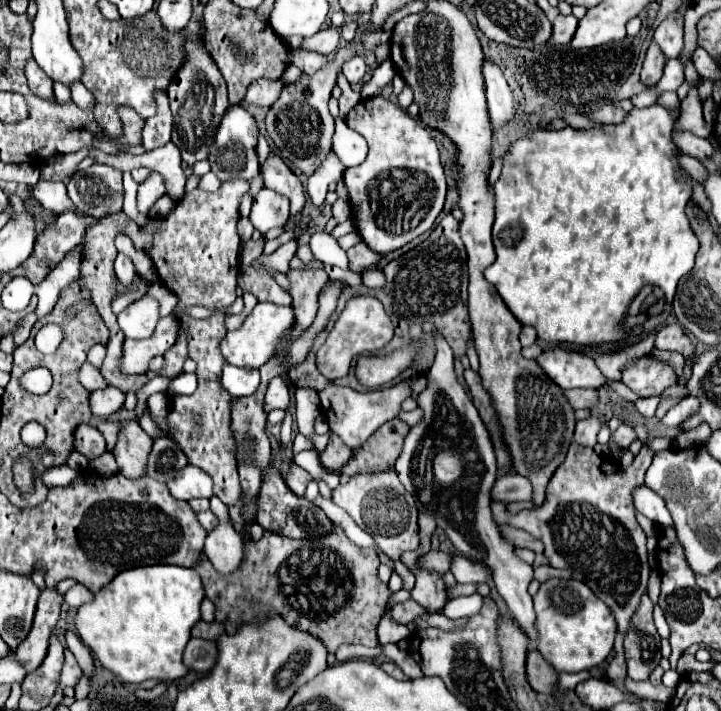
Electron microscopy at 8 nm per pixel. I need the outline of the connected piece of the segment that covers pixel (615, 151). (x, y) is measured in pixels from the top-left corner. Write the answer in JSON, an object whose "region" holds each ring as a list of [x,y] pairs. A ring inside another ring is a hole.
{"region":[[[653,104],[649,108],[637,110],[633,108],[621,124],[609,124],[609,126],[599,126],[599,128],[563,128],[559,132],[551,130],[533,130],[517,138],[515,142],[509,144],[505,156],[503,156],[503,170],[501,176],[495,184],[495,224],[493,224],[493,244],[497,252],[497,260],[485,270],[485,278],[497,288],[509,310],[515,314],[515,318],[521,324],[529,324],[537,330],[537,336],[545,342],[571,342],[577,346],[589,346],[589,344],[601,344],[601,342],[615,342],[615,340],[625,340],[631,334],[649,334],[655,332],[663,326],[665,318],[671,312],[671,302],[677,290],[677,282],[681,276],[689,274],[693,268],[695,254],[699,250],[699,240],[689,224],[689,218],[685,214],[685,206],[691,198],[691,182],[687,178],[677,178],[677,172],[681,172],[679,164],[679,150],[673,150],[673,140],[671,140],[671,128],[673,128],[673,114],[665,110],[659,104]],[[645,284],[653,284],[663,290],[665,298],[665,308],[657,316],[645,318],[643,324],[637,324],[633,328],[625,326],[629,306],[635,300],[635,296],[641,292]]]}

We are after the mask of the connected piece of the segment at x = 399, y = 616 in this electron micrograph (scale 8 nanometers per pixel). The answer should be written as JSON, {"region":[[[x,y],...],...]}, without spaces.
{"region":[[[405,600],[405,602],[399,602],[399,604],[391,604],[389,606],[389,612],[393,622],[397,624],[409,624],[413,622],[419,614],[425,614],[425,610],[415,602],[415,600]]]}

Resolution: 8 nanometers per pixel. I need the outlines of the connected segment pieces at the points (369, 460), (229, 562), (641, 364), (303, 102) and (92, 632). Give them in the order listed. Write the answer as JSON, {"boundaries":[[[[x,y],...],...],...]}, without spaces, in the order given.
{"boundaries":[[[[399,418],[383,424],[363,446],[357,446],[357,450],[353,450],[353,458],[345,464],[343,474],[351,478],[357,474],[383,472],[393,468],[409,430],[411,428]]],[[[211,498],[211,510],[219,518],[219,526],[213,528],[205,540],[205,556],[219,574],[233,574],[243,558],[243,540],[231,526],[227,506],[219,498]]],[[[645,354],[623,366],[621,382],[627,384],[639,398],[651,398],[677,384],[677,376],[667,362]]],[[[351,40],[349,44],[337,50],[331,64],[321,68],[313,76],[305,74],[301,82],[285,86],[277,102],[267,112],[265,126],[267,126],[269,138],[275,142],[281,158],[293,162],[305,176],[311,176],[319,168],[319,164],[325,160],[327,152],[331,150],[331,138],[335,132],[335,124],[333,124],[333,116],[329,114],[327,102],[331,98],[331,90],[337,80],[337,70],[343,66],[345,60],[349,60],[357,52],[359,52],[359,40]]],[[[155,564],[131,568],[117,574],[91,604],[83,604],[75,616],[77,634],[83,644],[91,648],[95,658],[103,668],[111,670],[121,682],[143,682],[143,680],[179,680],[189,668],[183,664],[183,650],[191,638],[191,628],[201,620],[199,606],[203,594],[203,584],[193,568],[181,568],[171,564]]]]}

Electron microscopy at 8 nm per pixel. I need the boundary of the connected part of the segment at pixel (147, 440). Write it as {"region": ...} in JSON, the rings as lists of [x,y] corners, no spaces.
{"region":[[[127,420],[113,448],[119,472],[129,480],[147,476],[147,460],[151,454],[151,446],[153,438],[139,426],[139,422]]]}

